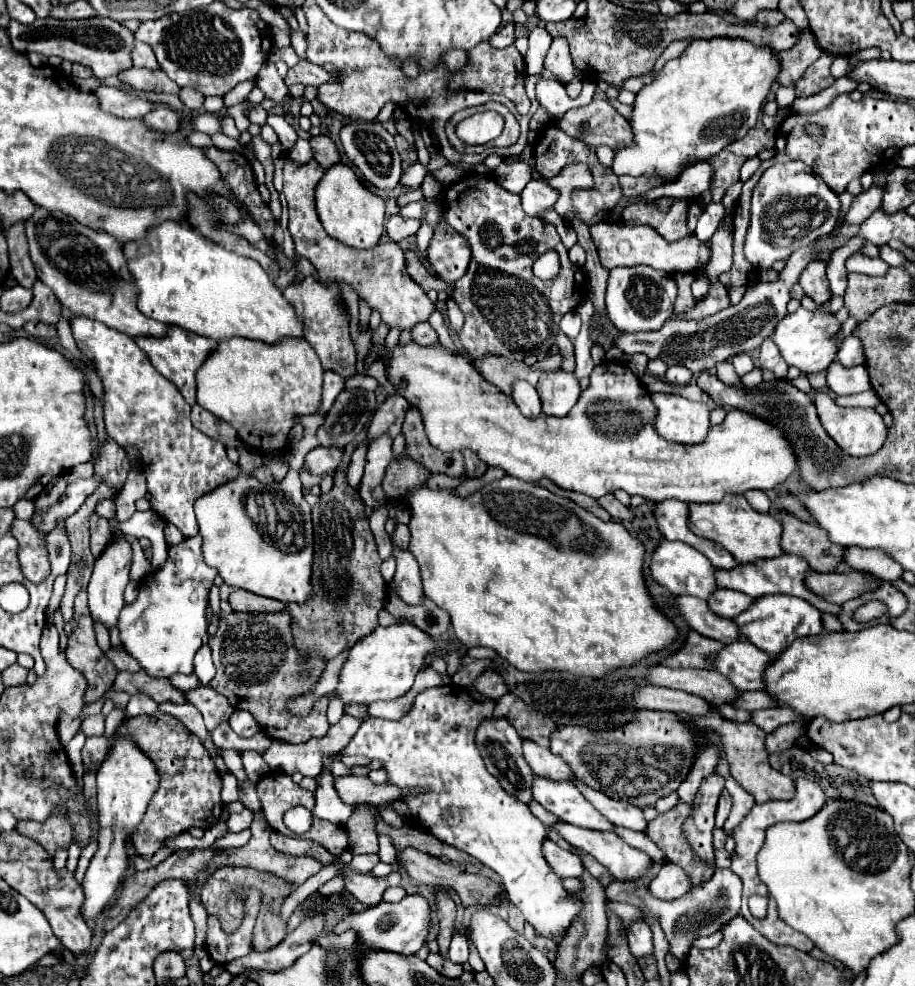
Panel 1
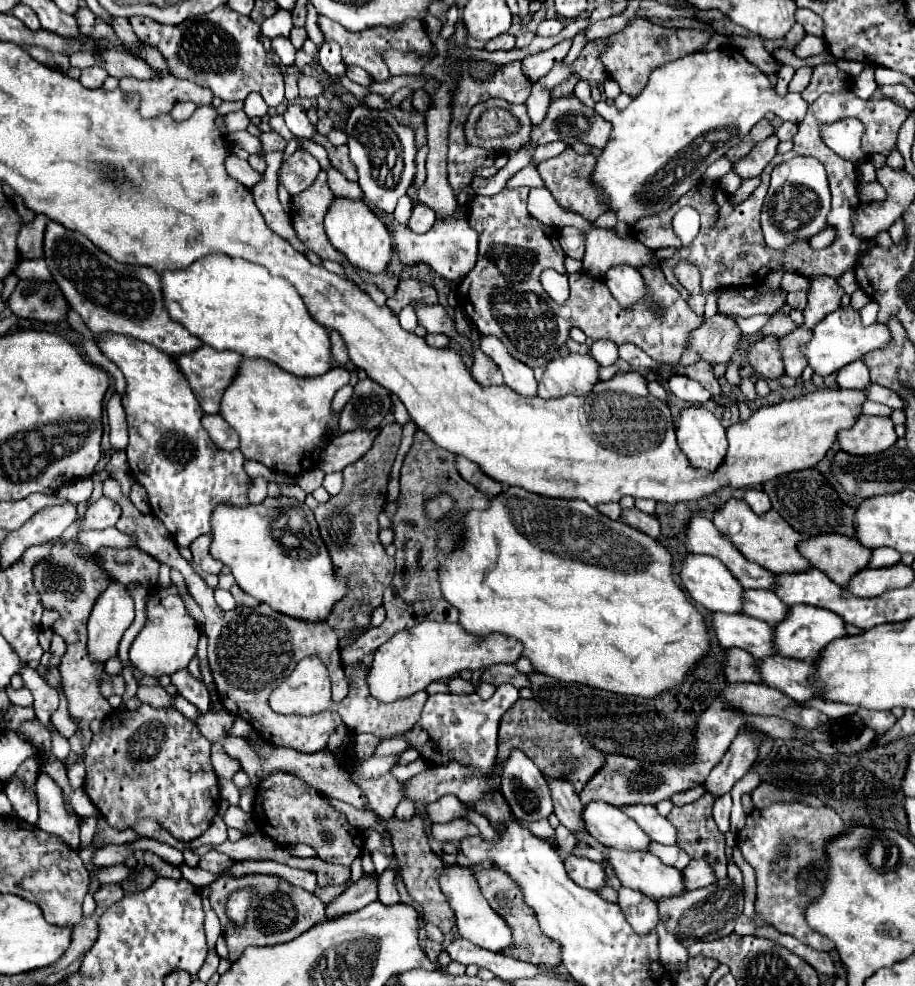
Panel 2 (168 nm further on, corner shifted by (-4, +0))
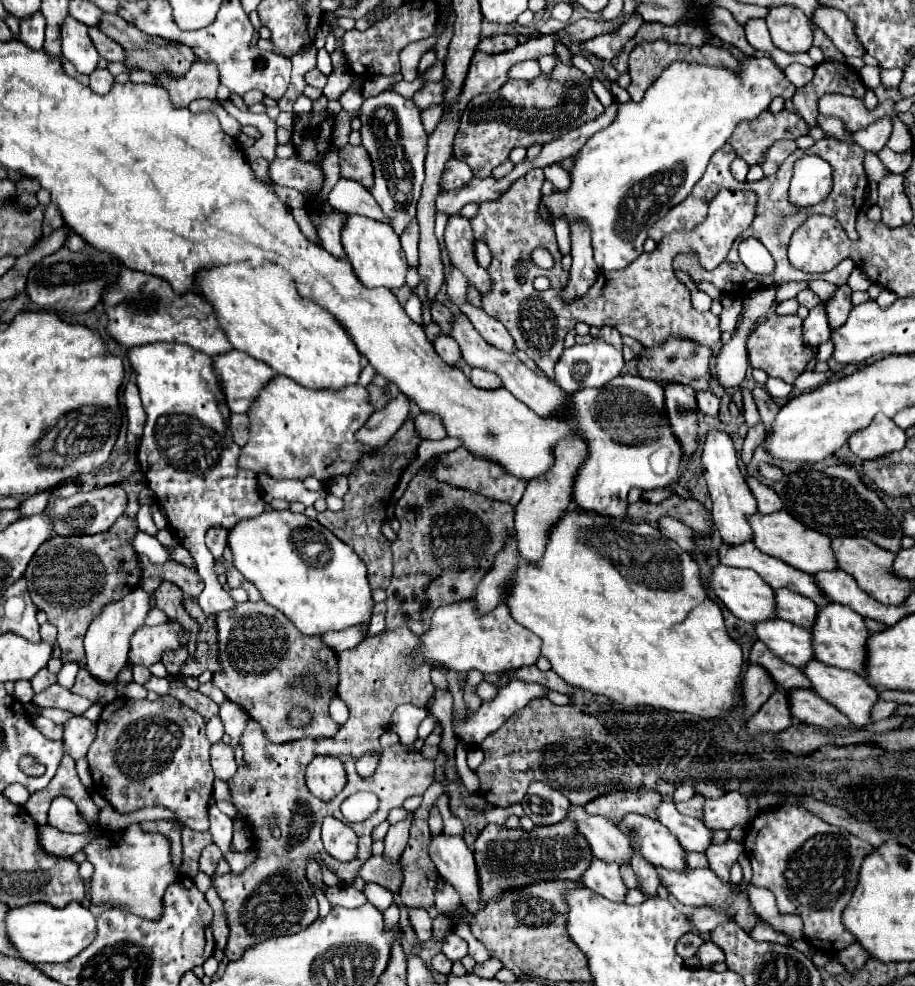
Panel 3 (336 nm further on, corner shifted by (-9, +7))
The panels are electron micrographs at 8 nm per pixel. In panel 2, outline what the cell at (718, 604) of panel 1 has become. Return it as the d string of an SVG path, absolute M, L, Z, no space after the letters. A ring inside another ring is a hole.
M745 591L743 595L743 613L771 625L781 623L787 617L789 607L773 591Z

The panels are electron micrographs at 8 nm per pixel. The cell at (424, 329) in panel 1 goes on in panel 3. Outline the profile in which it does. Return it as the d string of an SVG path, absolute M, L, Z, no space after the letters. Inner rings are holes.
M440 334L434 338L434 350L442 356L442 360L450 366L456 366L458 360L460 360L460 346L456 344L456 340L452 340L452 336L446 336L446 334Z

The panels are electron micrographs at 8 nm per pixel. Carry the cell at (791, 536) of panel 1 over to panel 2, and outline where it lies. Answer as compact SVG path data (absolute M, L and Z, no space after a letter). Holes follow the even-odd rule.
M817 535L815 539L803 541L799 551L815 569L823 571L831 581L835 581L841 587L845 587L855 573L865 569L871 559L871 549L863 547L857 539L845 537L845 535Z

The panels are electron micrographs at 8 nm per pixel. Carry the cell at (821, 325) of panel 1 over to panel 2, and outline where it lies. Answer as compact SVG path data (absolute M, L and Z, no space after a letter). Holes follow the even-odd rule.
M839 307L837 311L827 315L823 321L819 321L817 327L813 327L813 339L803 347L803 353L807 355L807 361L813 367L813 371L821 377L827 377L837 373L841 367L849 365L851 361L861 359L869 351L883 349L889 343L891 343L891 331L883 323L865 327L861 323L859 311L851 307Z

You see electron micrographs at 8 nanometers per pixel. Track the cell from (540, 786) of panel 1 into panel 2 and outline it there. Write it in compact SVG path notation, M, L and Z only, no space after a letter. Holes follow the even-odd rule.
M589 803L583 811L585 829L605 847L619 851L647 851L649 835L623 811L607 803Z

